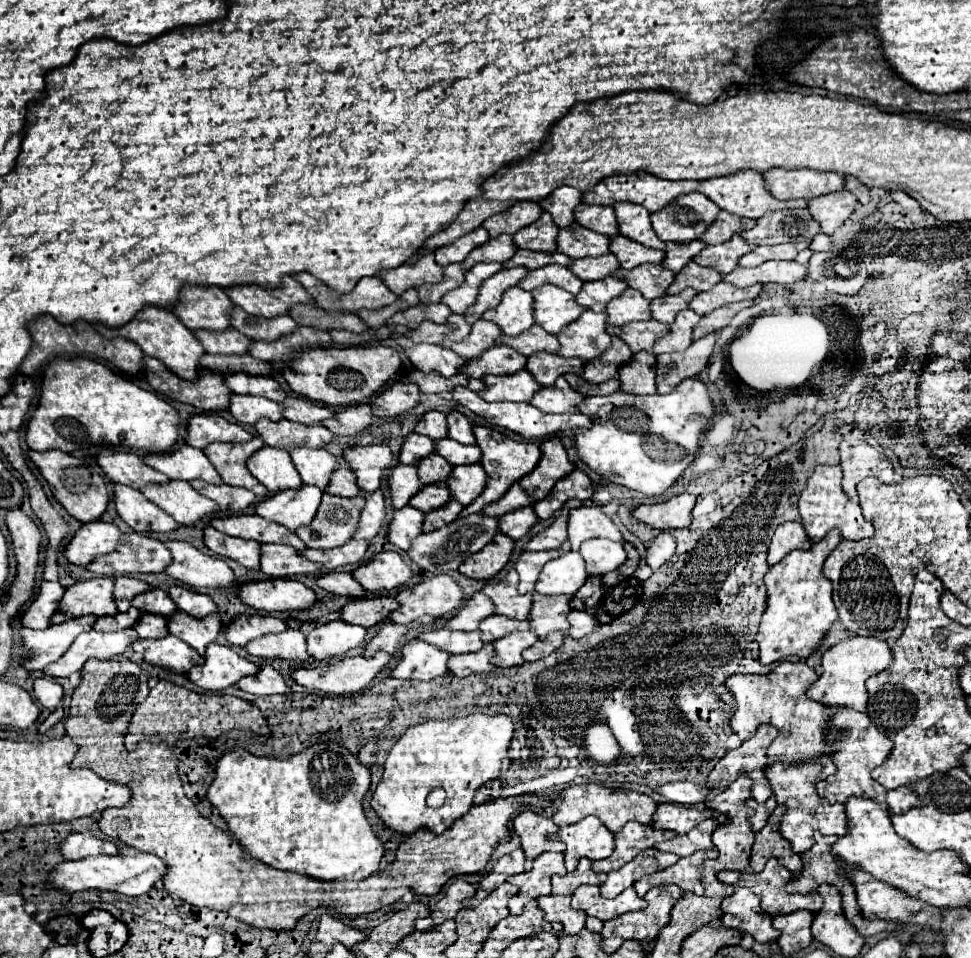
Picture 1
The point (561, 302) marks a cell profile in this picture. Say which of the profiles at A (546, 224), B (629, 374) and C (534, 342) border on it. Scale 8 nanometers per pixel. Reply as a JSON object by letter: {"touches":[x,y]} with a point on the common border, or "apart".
{"A":"apart","B":"apart","C":{"touches":[544,329]}}

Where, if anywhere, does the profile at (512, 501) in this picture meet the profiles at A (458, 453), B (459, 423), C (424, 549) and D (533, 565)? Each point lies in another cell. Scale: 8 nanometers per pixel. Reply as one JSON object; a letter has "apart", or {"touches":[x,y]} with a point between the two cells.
{"A":"apart","B":"apart","C":{"touches":[489,515]},"D":"apart"}

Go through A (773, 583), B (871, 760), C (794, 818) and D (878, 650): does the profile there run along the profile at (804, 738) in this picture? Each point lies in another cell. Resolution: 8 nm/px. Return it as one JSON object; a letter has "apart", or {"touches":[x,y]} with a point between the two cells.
{"A":{"touches":[788,659]},"B":{"touches":[827,730]},"C":{"touches":[792,763]},"D":{"touches":[813,699]}}

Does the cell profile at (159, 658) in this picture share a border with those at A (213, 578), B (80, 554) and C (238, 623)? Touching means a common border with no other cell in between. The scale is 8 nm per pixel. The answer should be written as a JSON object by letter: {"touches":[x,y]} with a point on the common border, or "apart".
{"A":"apart","B":"apart","C":"apart"}

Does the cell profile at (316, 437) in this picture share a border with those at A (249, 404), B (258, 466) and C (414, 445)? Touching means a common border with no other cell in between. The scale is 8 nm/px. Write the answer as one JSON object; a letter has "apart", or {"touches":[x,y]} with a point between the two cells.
{"A":{"touches":[268,419]},"B":{"touches":[276,447]},"C":"apart"}

